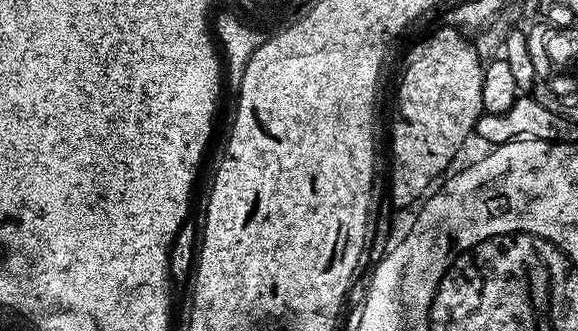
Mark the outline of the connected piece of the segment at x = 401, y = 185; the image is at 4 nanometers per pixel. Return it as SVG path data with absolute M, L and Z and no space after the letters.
M441 25L439 29L429 38L422 39L409 52L408 63L404 66L404 75L400 78L400 95L396 98L397 107L395 107L402 116L400 130L396 130L395 209L400 212L407 206L415 207L425 197L424 189L455 160L456 153L463 148L468 134L470 138L475 131L476 121L484 114L482 76L485 63L480 62L479 52L468 43L471 41L459 30L446 25Z

